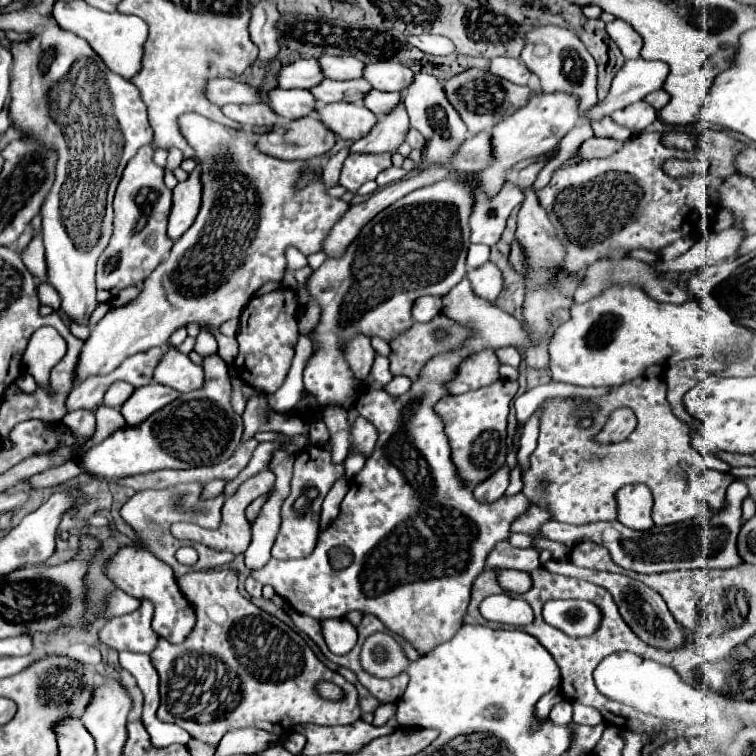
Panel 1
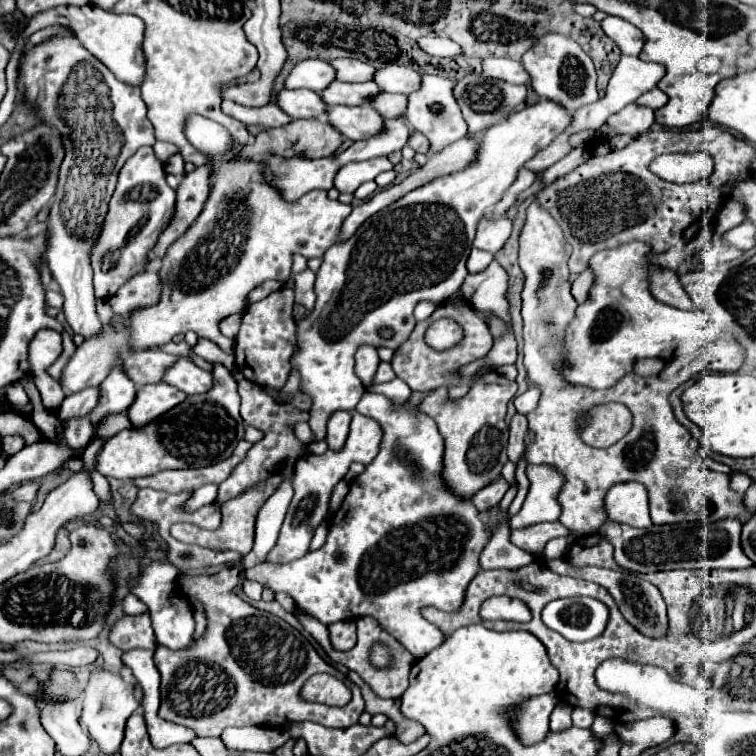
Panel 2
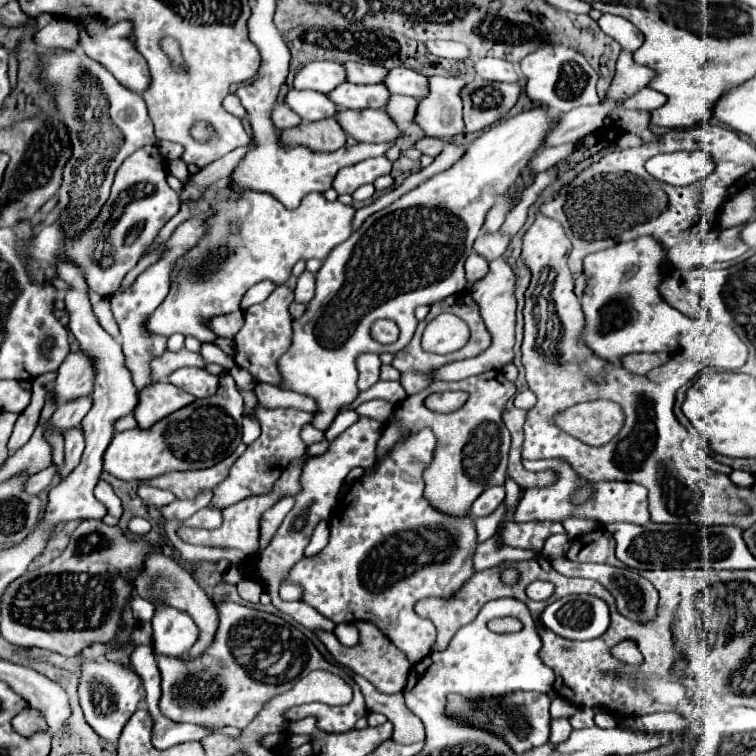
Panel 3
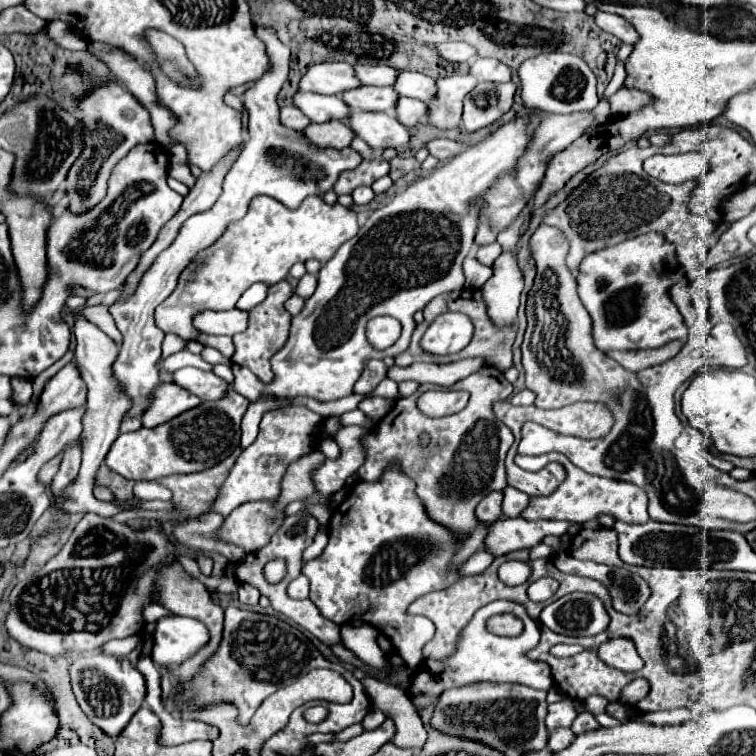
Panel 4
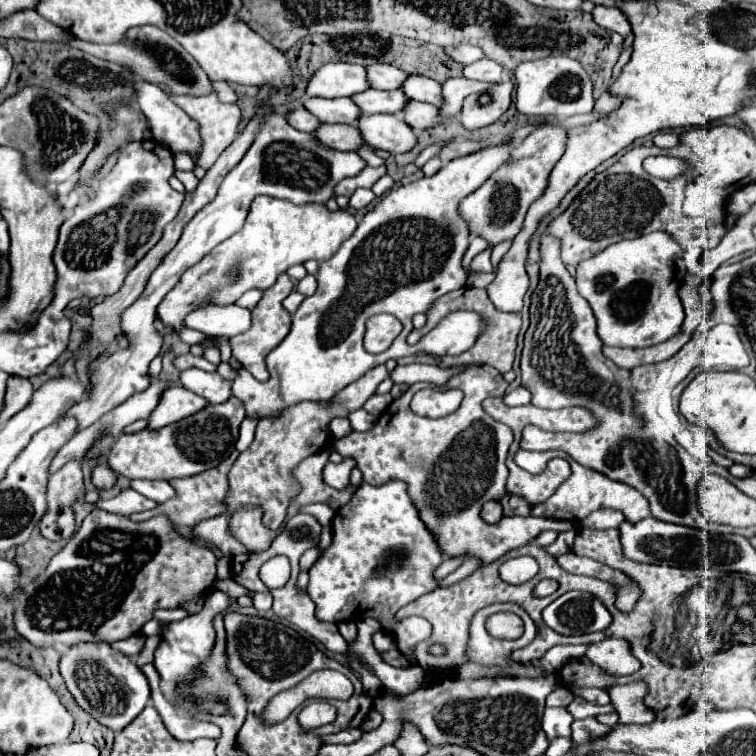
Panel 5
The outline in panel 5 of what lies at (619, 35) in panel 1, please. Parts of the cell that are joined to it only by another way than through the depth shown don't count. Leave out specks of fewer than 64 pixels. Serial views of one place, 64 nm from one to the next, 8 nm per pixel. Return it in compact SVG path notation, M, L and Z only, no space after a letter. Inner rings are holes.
M596 6L594 12L592 12L594 20L598 26L610 30L610 32L616 32L624 38L628 38L632 34L632 28L626 20L626 16L618 10L618 8L604 8L604 6Z

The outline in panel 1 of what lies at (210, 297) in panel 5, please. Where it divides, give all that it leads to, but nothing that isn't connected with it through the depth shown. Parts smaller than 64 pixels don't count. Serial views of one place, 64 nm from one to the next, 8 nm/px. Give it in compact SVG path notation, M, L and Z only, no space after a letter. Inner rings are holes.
M200 114L180 116L178 126L186 142L194 148L202 174L200 212L188 232L174 242L164 264L144 280L140 294L128 304L112 308L92 328L80 354L76 370L78 380L84 380L90 374L108 374L124 358L152 346L168 344L170 334L178 326L190 322L212 326L218 340L218 354L230 364L236 358L238 344L234 338L226 338L218 332L220 324L238 318L250 302L250 296L262 284L282 280L286 270L286 246L292 244L306 256L322 250L320 244L328 234L328 228L332 228L348 210L346 202L326 194L326 186L320 180L314 180L304 188L296 186L306 170L322 170L322 158L294 162L278 160L262 154L250 132L228 128ZM218 242L236 242L236 250L228 256L228 266L224 266L224 274L236 282L236 286L228 290L228 300L218 300ZM240 242L250 244L246 246ZM202 258L206 258L206 262ZM204 264L206 272L202 272Z

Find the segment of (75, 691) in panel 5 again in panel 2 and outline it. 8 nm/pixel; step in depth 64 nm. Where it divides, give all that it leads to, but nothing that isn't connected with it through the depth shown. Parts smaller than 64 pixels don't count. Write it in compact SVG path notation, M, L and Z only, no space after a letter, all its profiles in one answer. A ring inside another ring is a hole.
M92 670L88 686L84 690L84 708L80 716L80 724L94 738L96 746L102 754L116 754L124 740L124 726L130 714L140 706L132 694L132 684L126 684L118 674L108 670Z

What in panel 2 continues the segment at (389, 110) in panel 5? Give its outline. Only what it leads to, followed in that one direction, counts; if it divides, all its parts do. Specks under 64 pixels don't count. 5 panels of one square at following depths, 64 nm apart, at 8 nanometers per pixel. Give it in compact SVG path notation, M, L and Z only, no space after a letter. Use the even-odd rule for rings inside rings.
M334 80L328 88L324 88L320 92L322 100L328 106L334 104L346 104L346 106L360 106L364 102L368 102L372 96L376 96L376 92L380 92L376 88L374 82L356 82L356 84L348 84L348 82L338 82Z

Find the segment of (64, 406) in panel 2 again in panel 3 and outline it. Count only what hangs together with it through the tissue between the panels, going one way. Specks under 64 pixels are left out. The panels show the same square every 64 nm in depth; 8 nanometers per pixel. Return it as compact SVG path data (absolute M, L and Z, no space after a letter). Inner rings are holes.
M86 394L82 398L76 398L76 400L68 400L64 404L58 406L58 410L52 414L52 424L64 432L68 428L74 428L74 426L80 426L82 418L88 414L88 410L92 408L92 394Z

